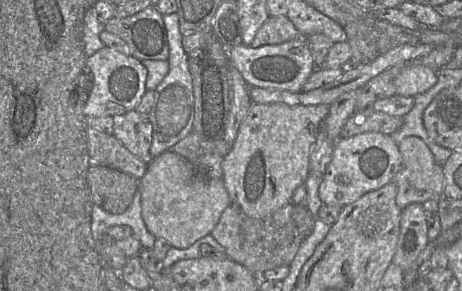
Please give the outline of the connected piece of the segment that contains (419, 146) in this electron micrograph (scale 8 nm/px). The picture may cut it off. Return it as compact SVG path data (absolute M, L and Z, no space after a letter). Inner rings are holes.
M408 136L398 144L403 167L408 170L410 184L435 196L443 196L445 175L428 145L417 136Z

